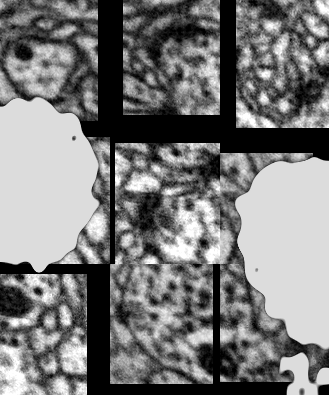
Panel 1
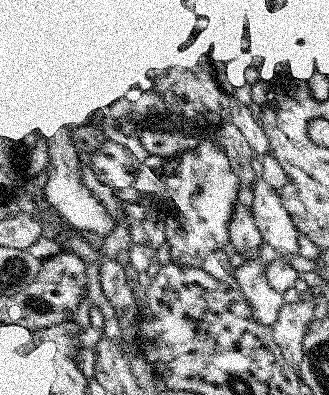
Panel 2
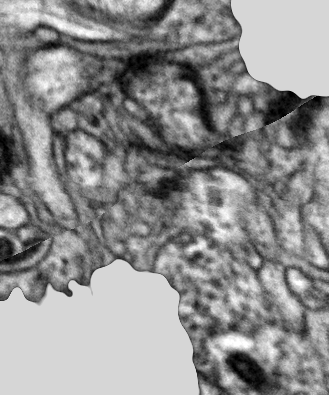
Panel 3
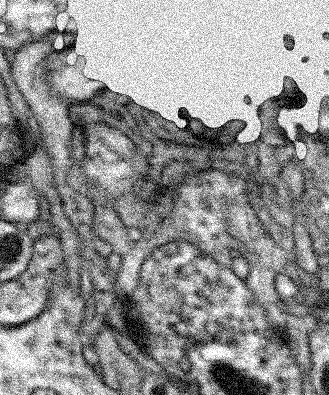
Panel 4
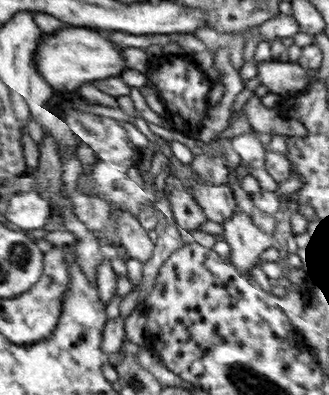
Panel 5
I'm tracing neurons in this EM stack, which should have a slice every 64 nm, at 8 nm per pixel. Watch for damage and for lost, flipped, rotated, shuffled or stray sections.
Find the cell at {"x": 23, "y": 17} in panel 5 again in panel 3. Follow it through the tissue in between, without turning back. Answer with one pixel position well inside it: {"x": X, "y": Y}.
{"x": 38, "y": 138}

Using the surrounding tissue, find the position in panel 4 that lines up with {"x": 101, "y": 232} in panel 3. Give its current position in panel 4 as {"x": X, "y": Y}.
{"x": 89, "y": 236}

